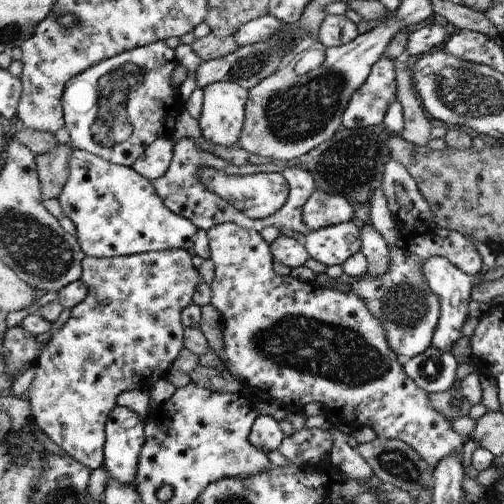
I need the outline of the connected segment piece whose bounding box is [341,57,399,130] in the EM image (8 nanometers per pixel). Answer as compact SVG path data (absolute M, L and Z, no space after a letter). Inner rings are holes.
M382 57L350 97L341 116L341 126L354 130L382 125L387 108L396 100L399 102L393 61Z

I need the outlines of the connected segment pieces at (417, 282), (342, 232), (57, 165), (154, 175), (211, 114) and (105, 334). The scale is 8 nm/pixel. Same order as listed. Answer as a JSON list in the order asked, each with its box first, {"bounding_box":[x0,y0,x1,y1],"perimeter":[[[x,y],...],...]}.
[{"bounding_box":[350,224,486,356],"perimeter":[[[430,224],[420,225],[416,231],[399,228],[395,243],[389,248],[389,267],[385,273],[375,277],[364,275],[350,283],[350,292],[364,299],[368,310],[379,318],[388,346],[397,356],[413,356],[424,352],[432,344],[434,329],[439,321],[440,301],[432,292],[422,272],[425,260],[432,257],[446,257],[466,274],[480,276],[486,269],[480,253],[470,238],[458,231],[450,229],[439,230]]]},{"bounding_box":[302,219,361,266],"perimeter":[[[352,219],[309,231],[302,240],[307,253],[324,266],[343,265],[361,250],[360,229]]]},{"bounding_box":[35,144,70,198],"perimeter":[[[57,144],[50,152],[35,155],[43,198],[58,198],[69,177],[70,144]]]},{"bounding_box":[132,136,173,181],"perimeter":[[[170,136],[157,138],[150,143],[144,152],[132,163],[132,168],[149,181],[160,178],[173,157],[173,141]]]},{"bounding_box":[198,80,249,146],"perimeter":[[[226,80],[202,90],[203,105],[198,119],[202,136],[220,146],[238,146],[249,89]]]},{"bounding_box":[25,249,202,469],"perimeter":[[[166,249],[163,251],[150,251],[137,255],[120,255],[117,257],[96,258],[85,256],[82,259],[82,274],[80,280],[87,288],[86,298],[71,308],[70,317],[61,329],[53,332],[50,340],[45,344],[42,352],[35,363],[35,378],[30,383],[25,397],[31,404],[31,416],[33,422],[39,427],[40,431],[47,434],[48,438],[58,444],[70,457],[91,469],[103,466],[103,448],[105,443],[105,424],[110,411],[116,405],[116,397],[125,390],[150,391],[160,379],[164,379],[169,369],[177,362],[180,350],[184,348],[184,326],[181,321],[182,311],[190,304],[194,304],[192,296],[196,292],[196,286],[202,282],[199,269],[192,263],[192,251],[184,249]]]}]

